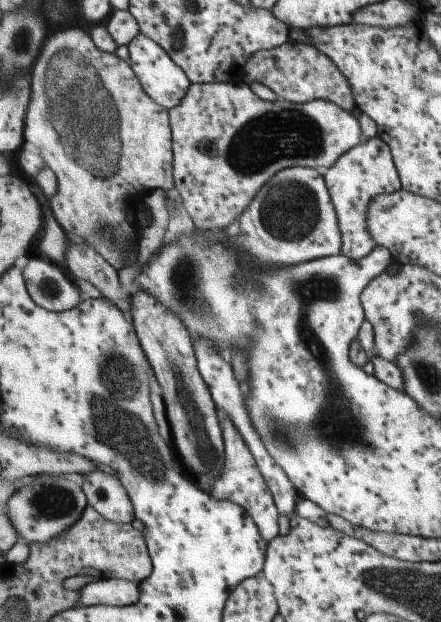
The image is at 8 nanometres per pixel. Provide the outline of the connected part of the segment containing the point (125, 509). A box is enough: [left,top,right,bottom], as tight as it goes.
[83,470,137,524]

